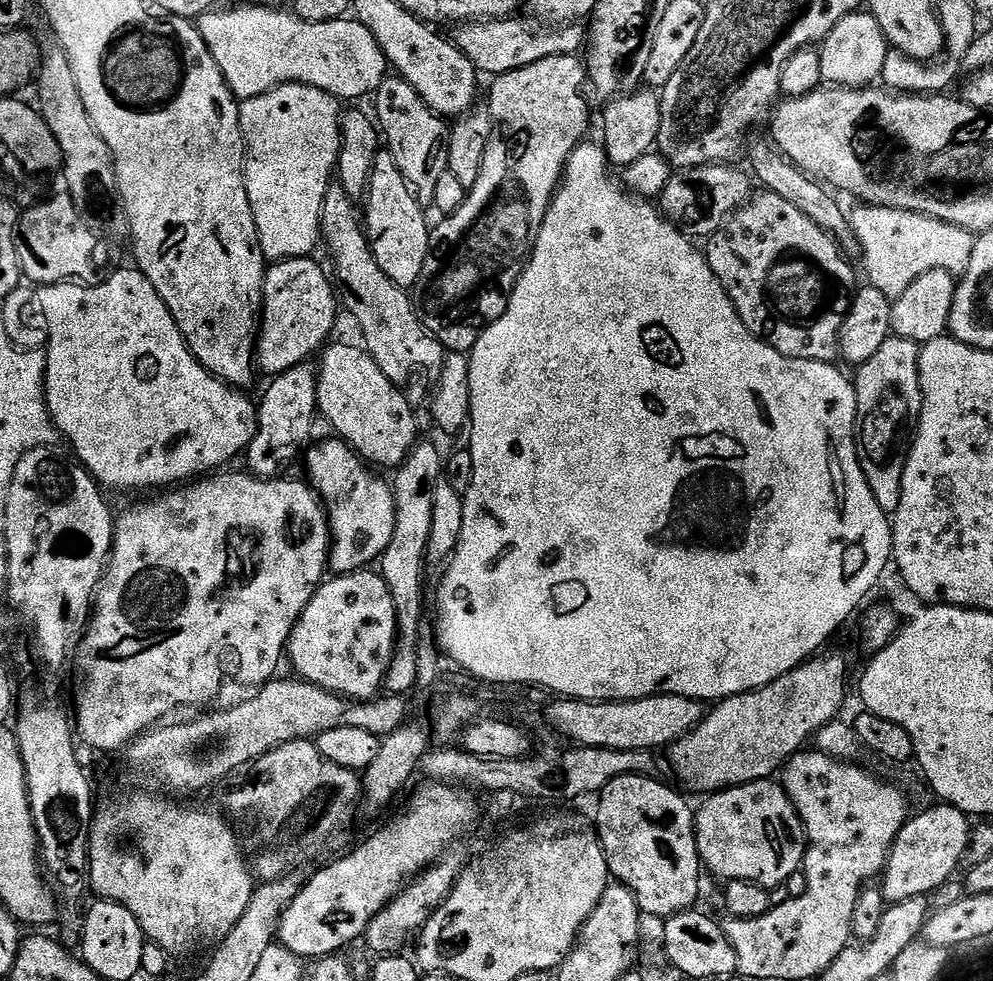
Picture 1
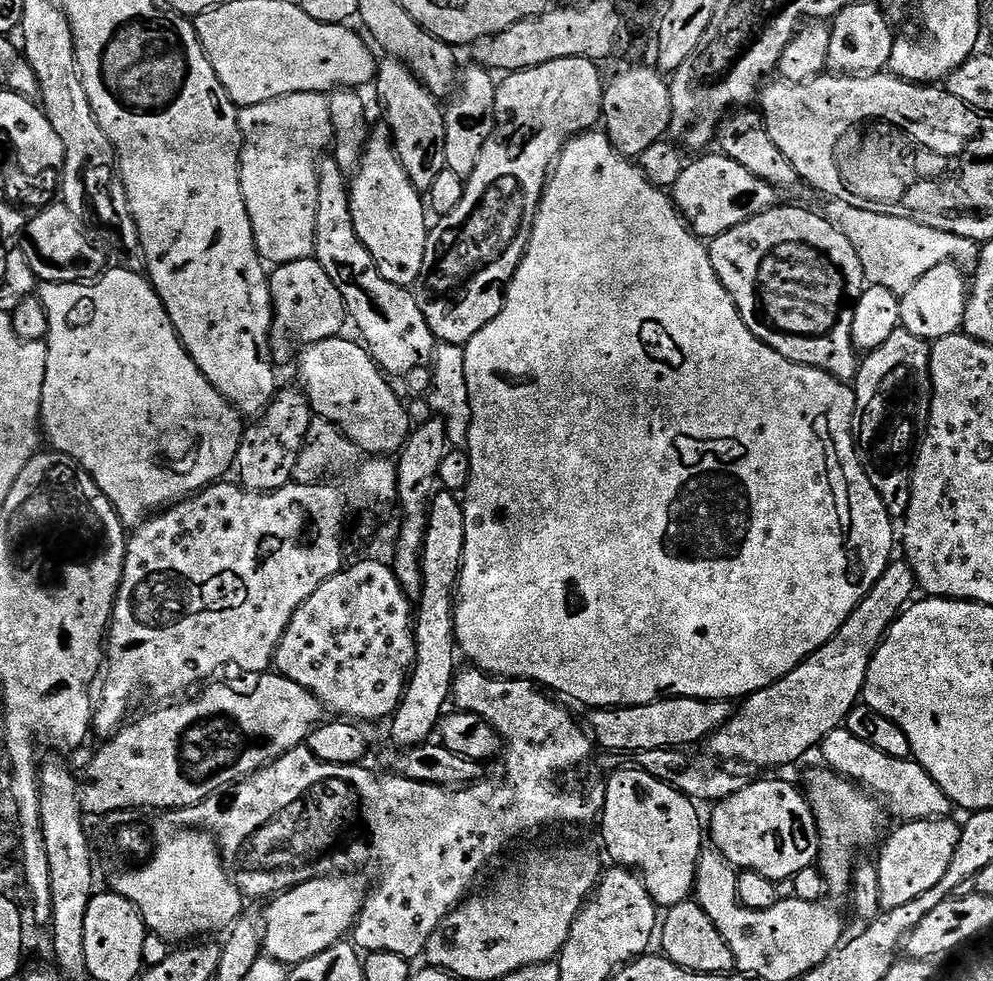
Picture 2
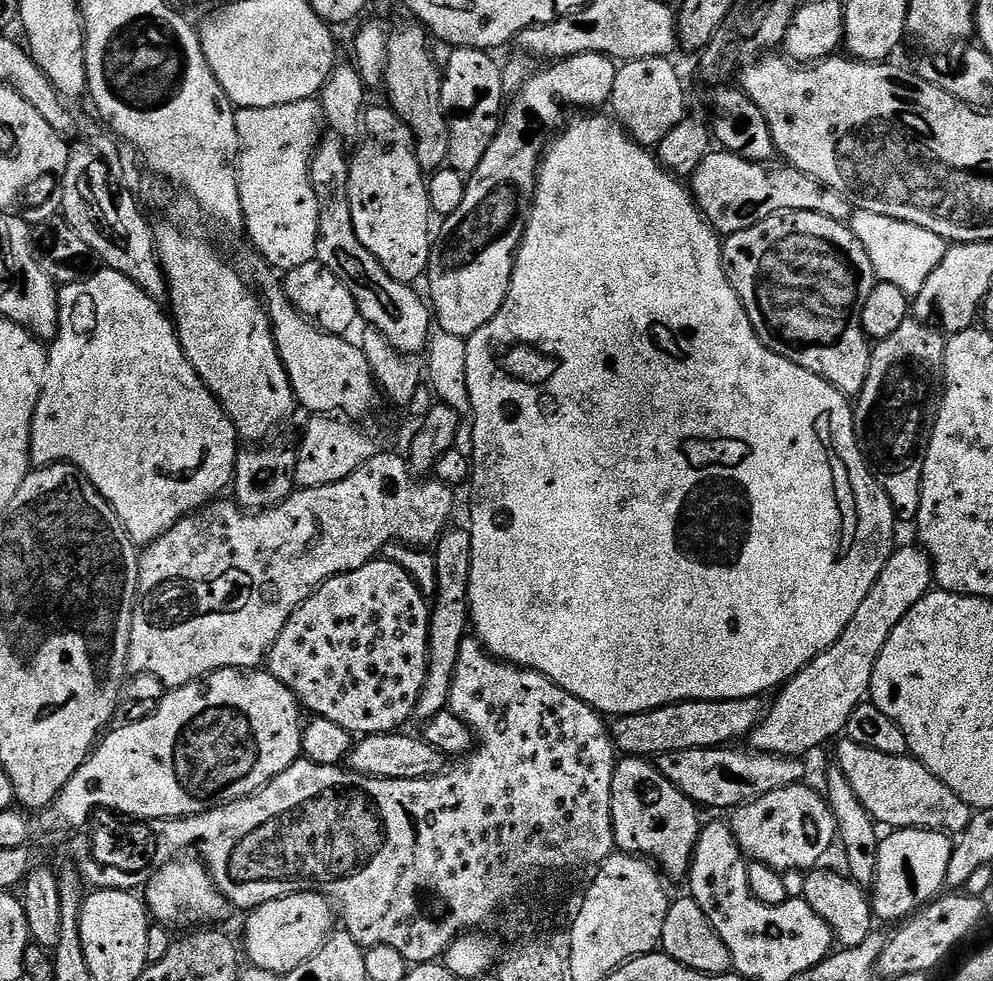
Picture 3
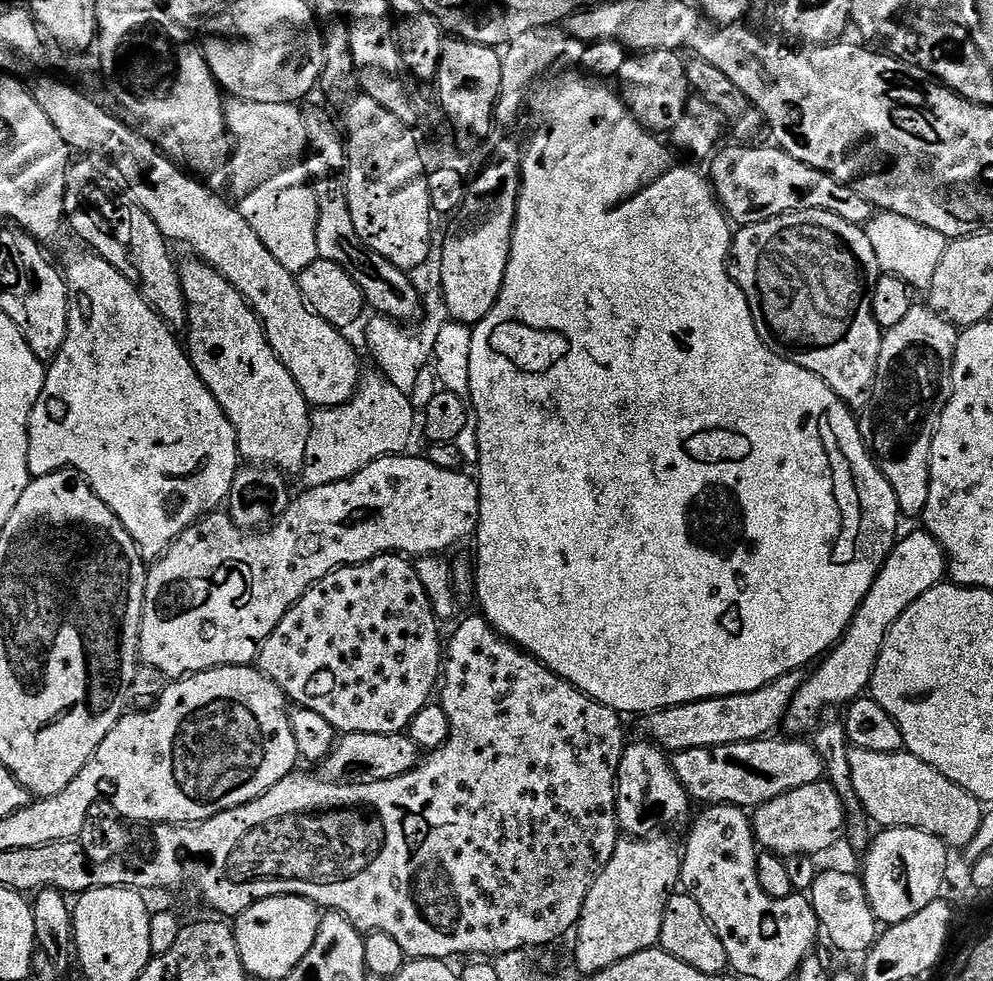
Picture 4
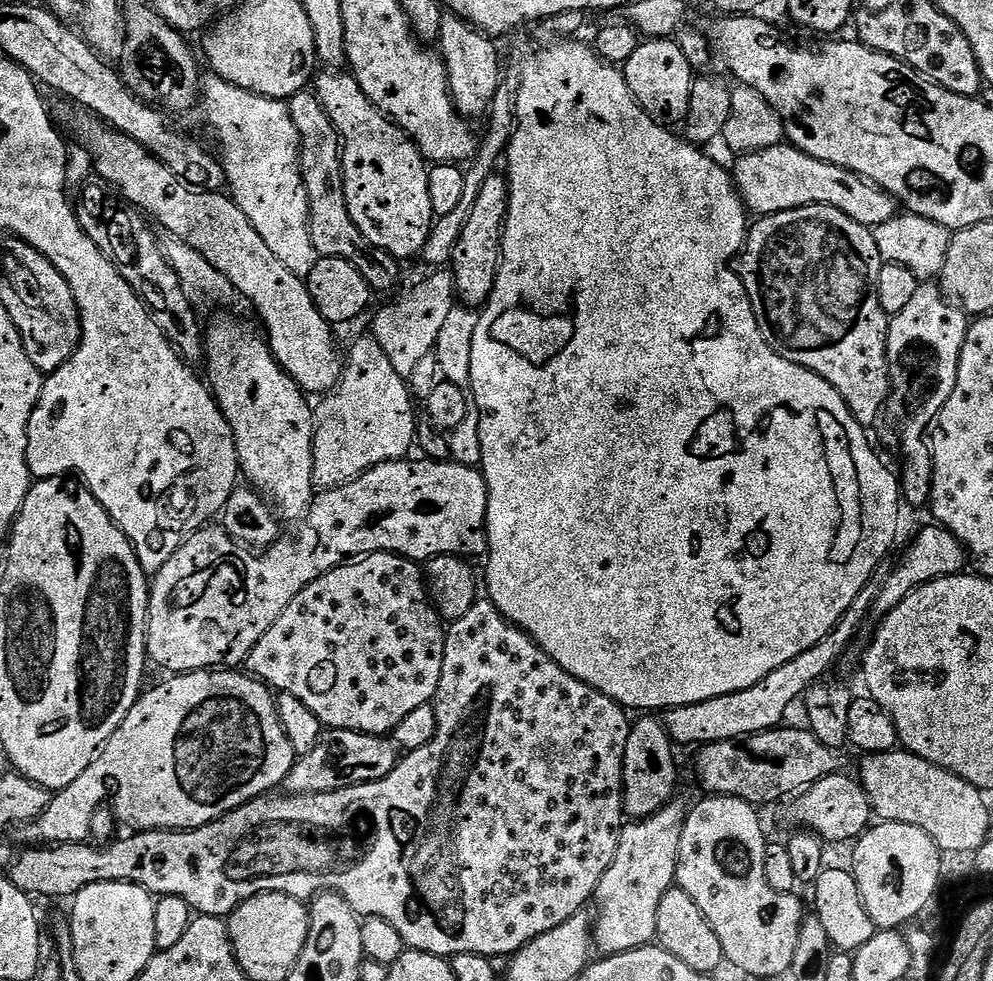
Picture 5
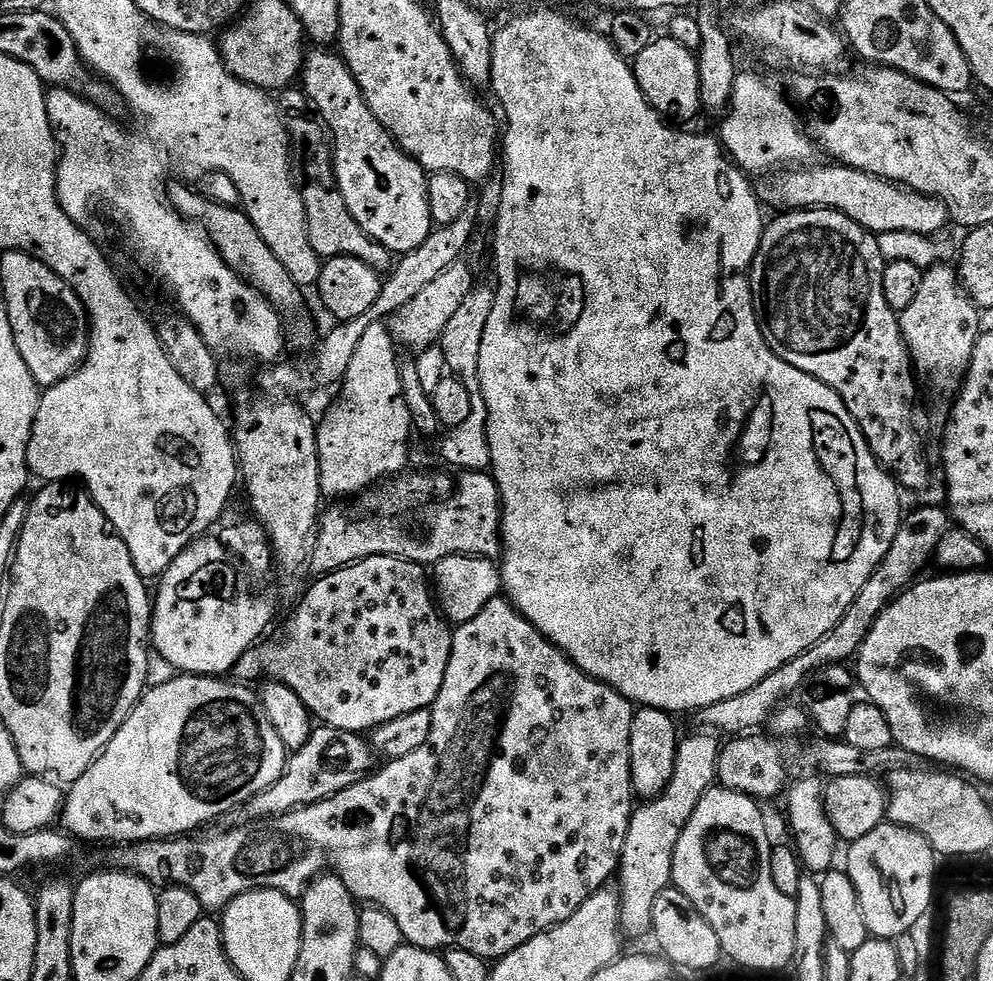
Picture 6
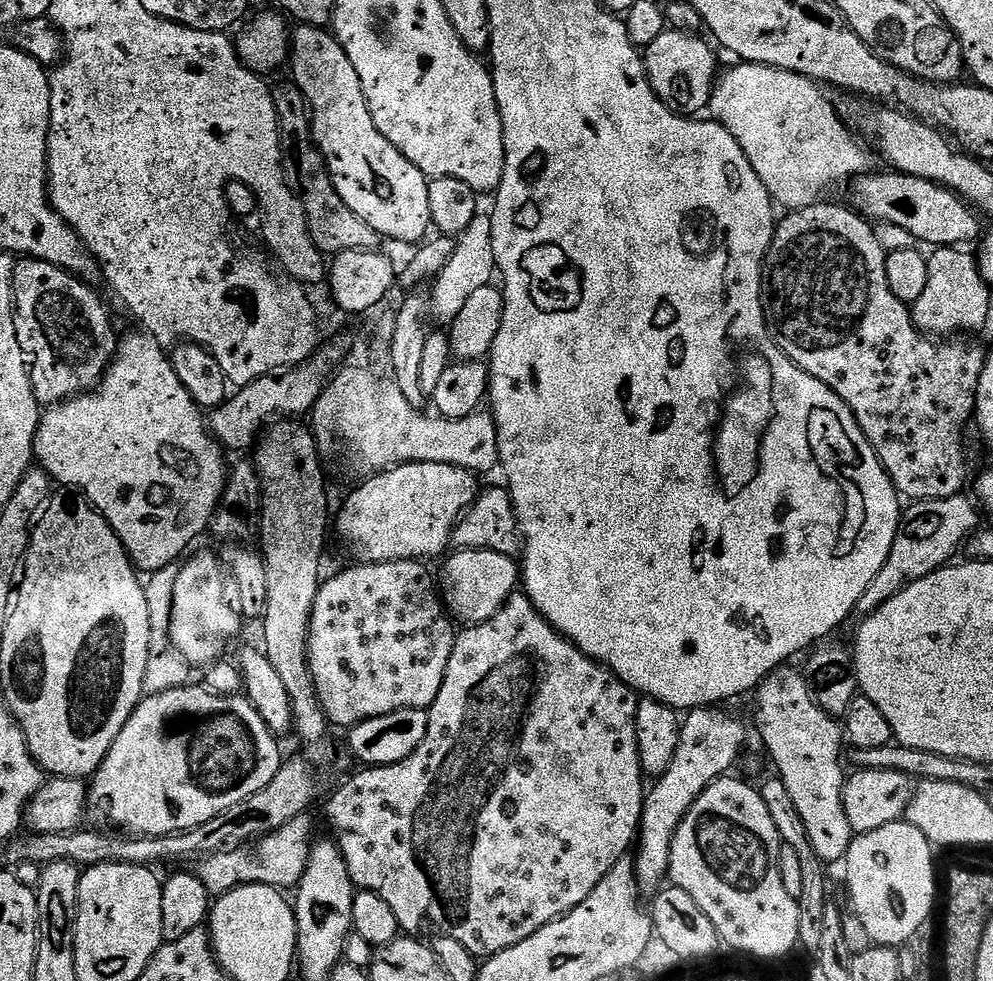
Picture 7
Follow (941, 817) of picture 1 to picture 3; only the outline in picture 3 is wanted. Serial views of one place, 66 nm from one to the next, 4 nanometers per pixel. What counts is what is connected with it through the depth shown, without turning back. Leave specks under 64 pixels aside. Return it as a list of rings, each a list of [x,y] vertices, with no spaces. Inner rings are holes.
[[[901,828],[888,834],[888,837],[885,835],[880,842],[876,882],[870,889],[875,919],[900,922],[937,899],[944,888],[953,843],[949,833],[922,828]]]

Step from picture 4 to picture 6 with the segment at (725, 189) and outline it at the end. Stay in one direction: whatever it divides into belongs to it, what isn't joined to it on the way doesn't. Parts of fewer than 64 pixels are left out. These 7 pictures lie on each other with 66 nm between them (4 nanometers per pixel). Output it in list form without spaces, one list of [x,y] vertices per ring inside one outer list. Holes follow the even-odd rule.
[[[828,162],[828,165],[825,168],[796,168],[793,167],[791,170],[793,172],[788,172],[785,176],[780,176],[777,180],[772,180],[768,185],[763,189],[762,187],[759,189],[758,195],[763,201],[765,205],[773,204],[774,207],[780,208],[776,210],[803,210],[805,208],[829,208],[830,210],[834,210],[835,212],[841,212],[842,214],[846,214],[848,217],[852,219],[855,224],[858,226],[862,226],[865,232],[870,232],[873,234],[879,234],[881,232],[913,232],[914,234],[918,234],[919,236],[931,236],[935,237],[937,234],[943,233],[940,232],[943,230],[947,224],[950,224],[950,217],[948,215],[948,211],[946,210],[946,206],[941,200],[936,200],[932,196],[923,196],[920,192],[910,192],[906,188],[901,188],[899,184],[894,184],[890,180],[883,180],[881,176],[875,176],[874,174],[870,174],[869,172],[863,172],[862,170],[858,170],[857,168],[850,168],[847,164],[841,164],[839,162]]]

